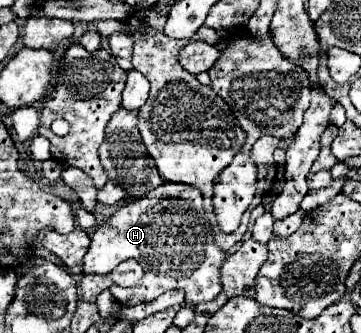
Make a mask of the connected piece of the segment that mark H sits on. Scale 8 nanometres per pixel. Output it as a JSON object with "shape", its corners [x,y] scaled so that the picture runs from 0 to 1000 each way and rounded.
{"shape":[[[460,547],[443,565],[410,577],[410,589],[377,595],[360,613],[332,619],[310,655],[271,679],[249,709],[255,733],[233,769],[227,823],[277,823],[294,829],[327,787],[377,775],[404,811],[404,859],[382,853],[374,865],[341,865],[310,856],[305,874],[332,913],[388,913],[416,907],[454,883],[460,871],[510,871],[521,883],[521,913],[548,919],[593,901],[609,859],[609,799],[637,763],[654,757],[673,727],[695,715],[706,661],[734,640],[723,613],[693,646],[693,673],[673,718],[632,757],[615,757],[593,739],[593,703],[576,685],[576,661],[560,631],[560,583],[515,553]]]}

